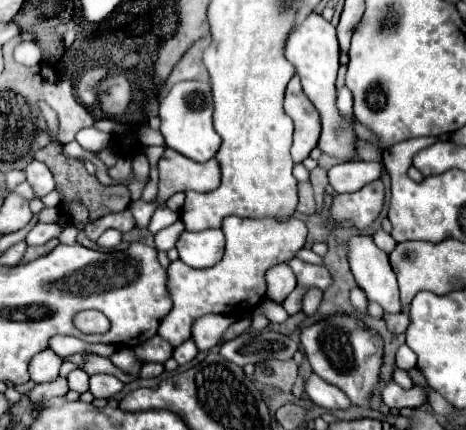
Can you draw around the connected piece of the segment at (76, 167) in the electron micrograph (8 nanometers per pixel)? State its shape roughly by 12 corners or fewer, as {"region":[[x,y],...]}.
{"region":[[54,142],[34,154],[50,168],[60,204],[80,202],[88,218],[122,212],[126,186],[104,186]]}

